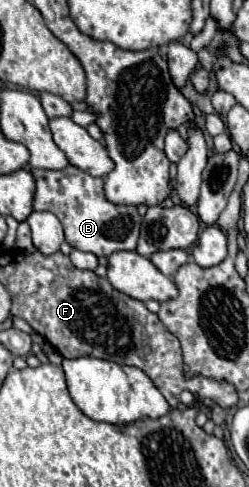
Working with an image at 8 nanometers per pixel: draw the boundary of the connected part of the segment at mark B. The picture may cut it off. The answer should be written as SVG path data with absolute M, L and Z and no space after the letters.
M75 166L63 170L31 168L35 178L33 210L53 212L63 224L65 240L71 248L91 252L95 256L111 256L119 250L135 250L139 238L141 216L135 206L115 206L103 196L103 178L95 178Z

